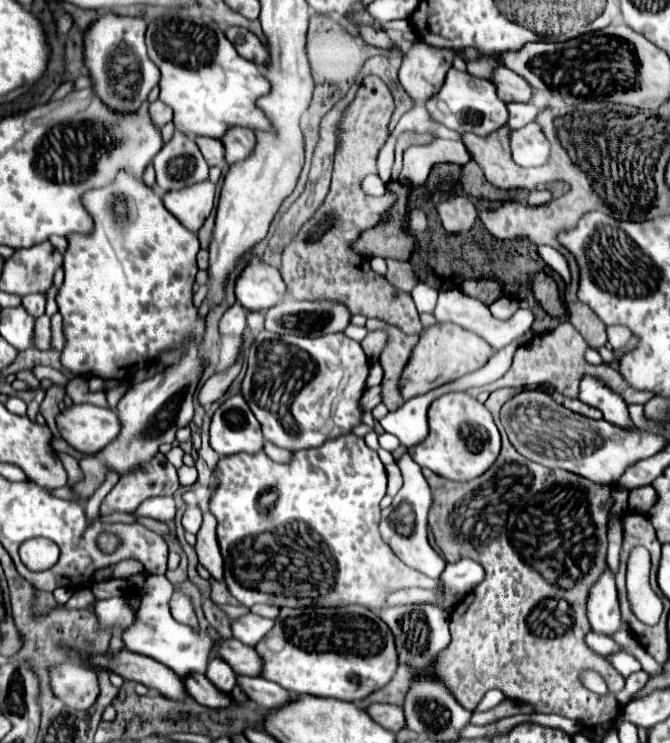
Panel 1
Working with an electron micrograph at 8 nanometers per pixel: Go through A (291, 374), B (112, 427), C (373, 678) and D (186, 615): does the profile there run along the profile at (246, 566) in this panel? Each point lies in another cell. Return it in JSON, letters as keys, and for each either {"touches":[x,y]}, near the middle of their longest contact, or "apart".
{"A":{"touches":[322,443]},"B":"apart","C":{"touches":[330,607]},"D":"apart"}

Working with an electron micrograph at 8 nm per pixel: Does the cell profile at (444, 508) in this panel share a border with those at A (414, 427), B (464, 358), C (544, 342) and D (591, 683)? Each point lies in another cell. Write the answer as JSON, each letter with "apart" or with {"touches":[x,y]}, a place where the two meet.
{"A":"apart","B":"apart","C":{"touches":[504,387]},"D":{"touches":[589,688]}}

